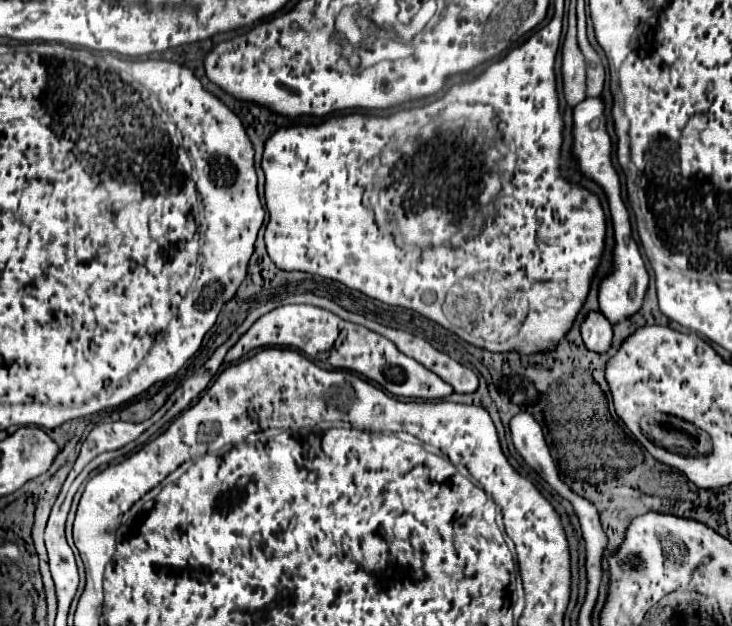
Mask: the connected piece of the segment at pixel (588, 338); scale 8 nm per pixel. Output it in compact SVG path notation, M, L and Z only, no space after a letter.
M588 312L582 324L582 338L588 350L604 354L612 346L612 324L600 312Z

